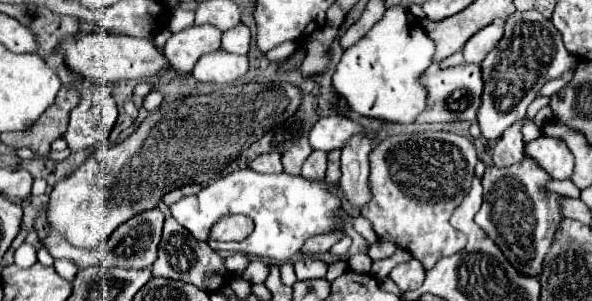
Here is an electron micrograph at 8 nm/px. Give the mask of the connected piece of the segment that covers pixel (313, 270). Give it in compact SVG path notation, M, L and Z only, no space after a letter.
M302 257L294 263L294 269L296 269L296 277L300 281L304 281L304 279L322 279L322 277L326 277L328 265L320 259L314 259L314 257Z

